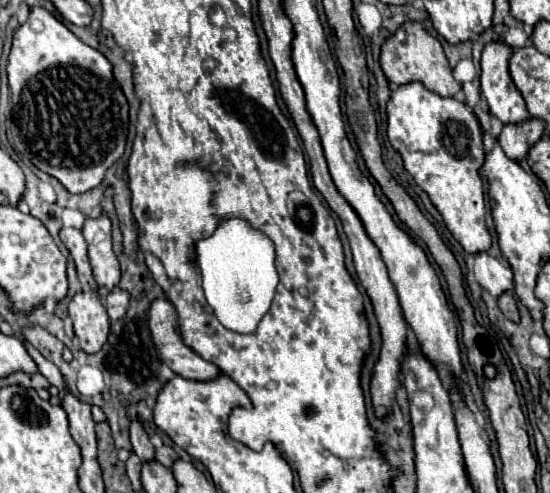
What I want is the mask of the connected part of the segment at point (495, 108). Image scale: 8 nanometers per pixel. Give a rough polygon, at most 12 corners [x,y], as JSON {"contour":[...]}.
{"contour":[[487,43],[481,93],[503,125],[531,119],[509,75],[511,47]]}

